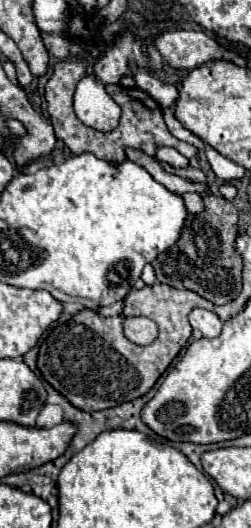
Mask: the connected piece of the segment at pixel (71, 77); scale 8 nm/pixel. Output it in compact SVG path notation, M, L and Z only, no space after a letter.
M72 42L70 44L70 60L62 60L62 62L56 62L54 64L54 72L50 76L50 80L46 82L46 88L44 88L44 96L46 96L46 102L48 102L48 114L50 114L50 122L54 126L54 132L56 132L56 138L62 140L72 154L84 154L84 152L92 152L96 158L102 158L106 162L112 162L112 164L122 164L126 160L126 154L124 150L126 148L138 148L142 150L144 154L148 156L154 156L156 150L160 146L172 146L176 148L182 156L186 158L192 158L198 150L188 144L188 142L182 142L178 138L174 138L166 124L164 124L164 116L162 116L162 110L158 106L156 100L152 100L144 90L140 88L122 88L118 84L110 84L106 86L108 94L112 96L112 100L122 108L122 116L120 116L120 124L116 130L104 134L104 132L98 132L94 128L88 128L84 126L74 110L72 110L72 98L74 98L74 90L76 90L76 84L78 84L78 78L84 78L86 76L86 62L82 60L76 60L76 58L86 58L88 56L88 48L84 44L78 44L78 42Z

